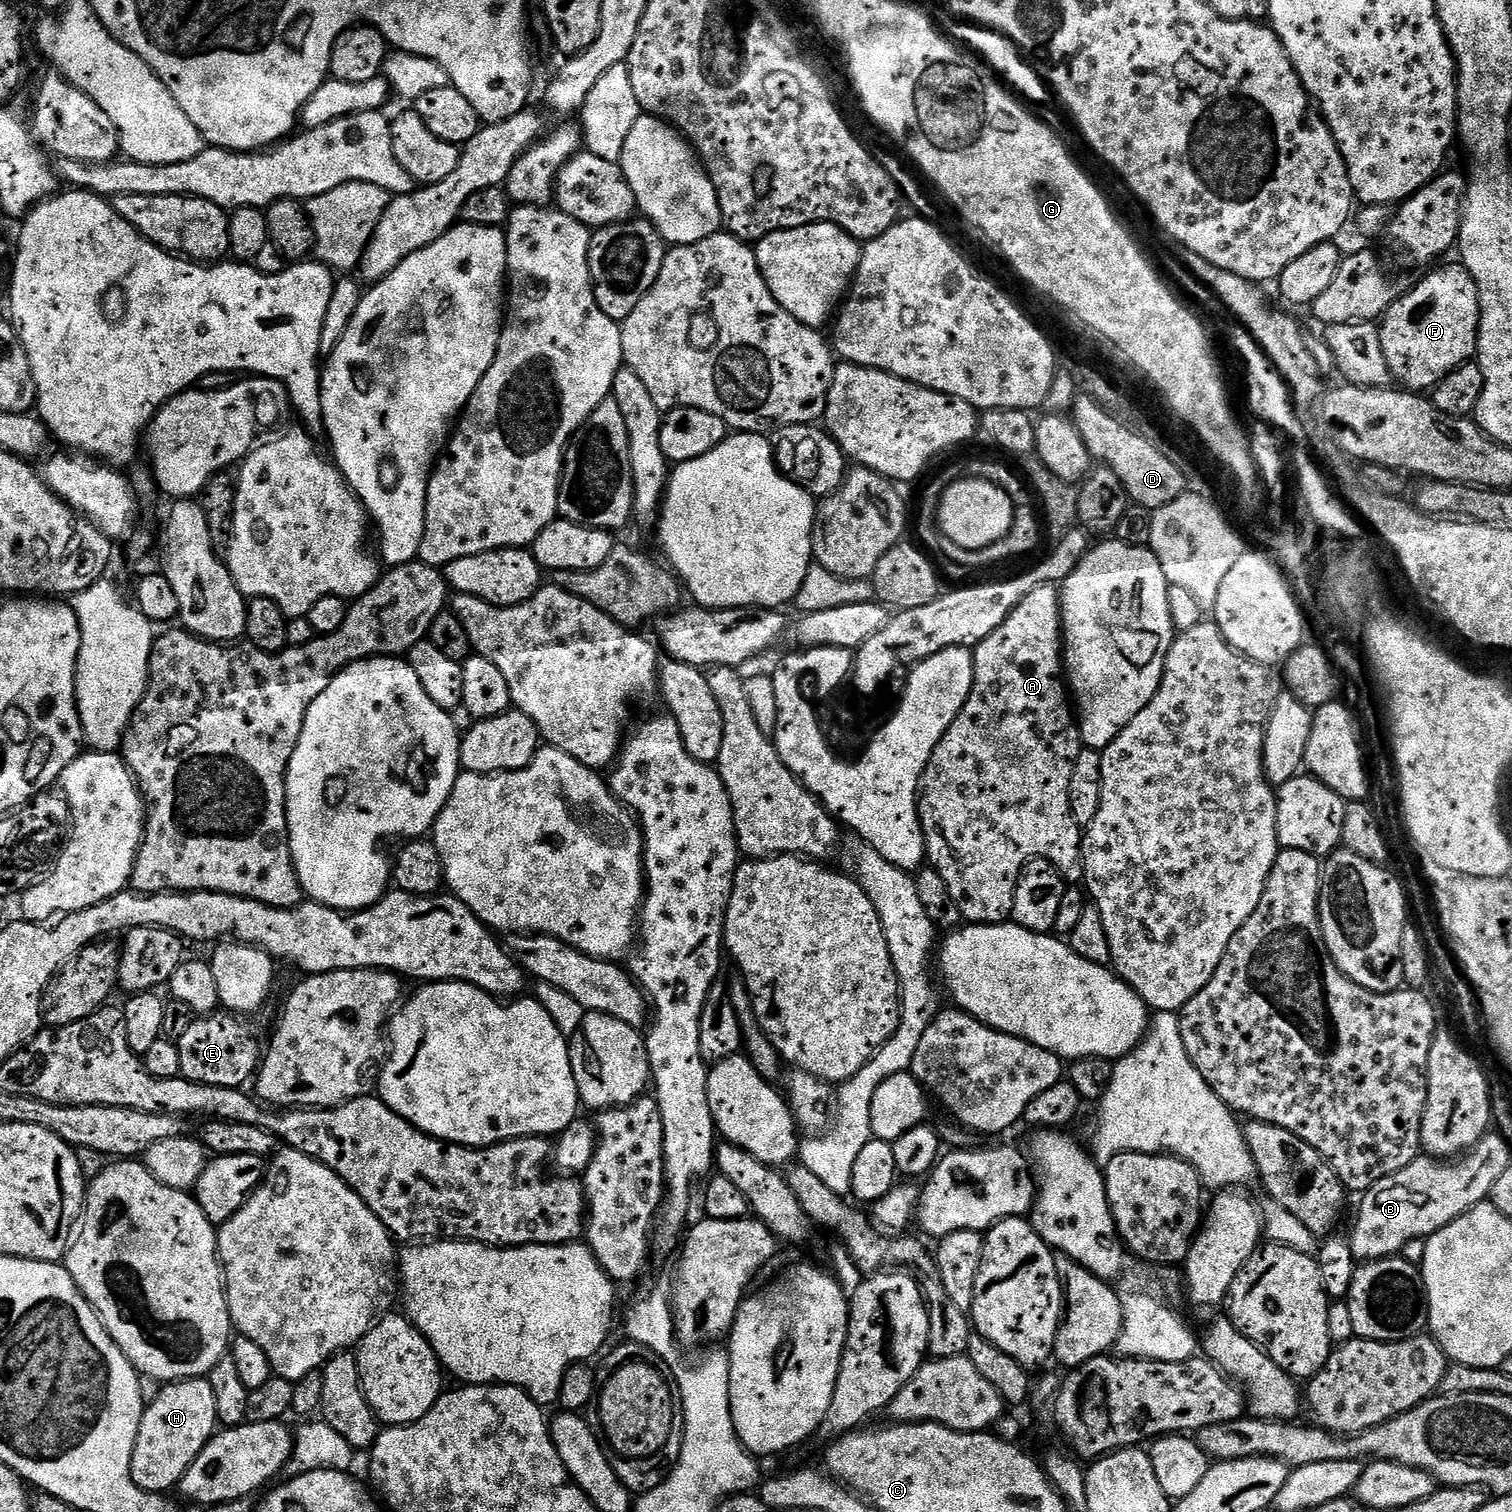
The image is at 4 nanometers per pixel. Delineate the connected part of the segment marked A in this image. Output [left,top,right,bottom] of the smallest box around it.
[920,584,1084,924]

